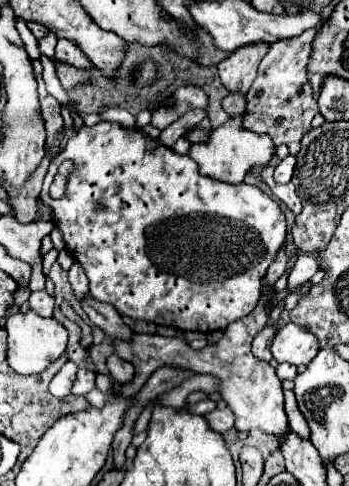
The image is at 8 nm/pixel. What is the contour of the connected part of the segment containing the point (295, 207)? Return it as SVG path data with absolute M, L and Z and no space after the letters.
M286 183L286 185L274 185L272 187L272 193L294 213L294 215L298 215L300 213L300 207L302 207L302 203L300 203L300 199L298 199L298 195L296 195L296 191L294 191L294 185L292 183Z

